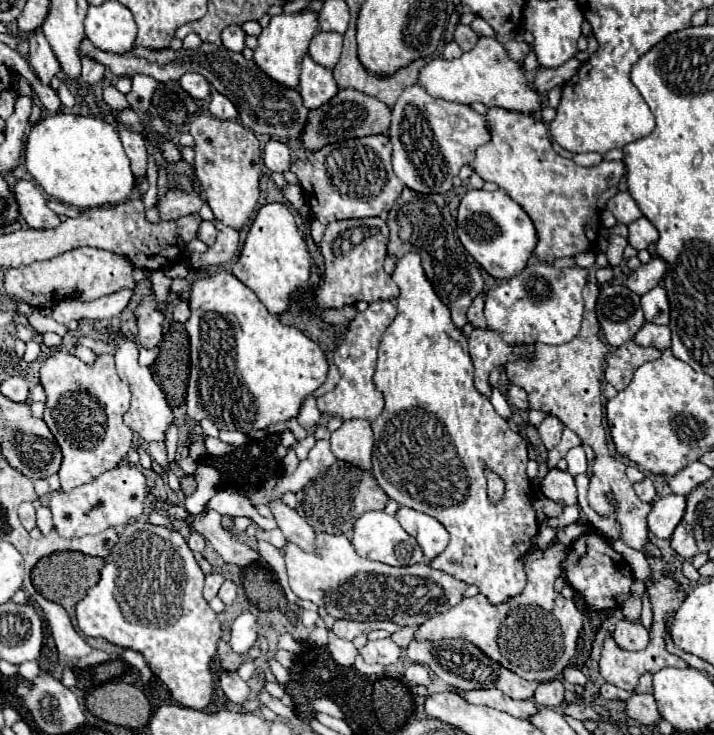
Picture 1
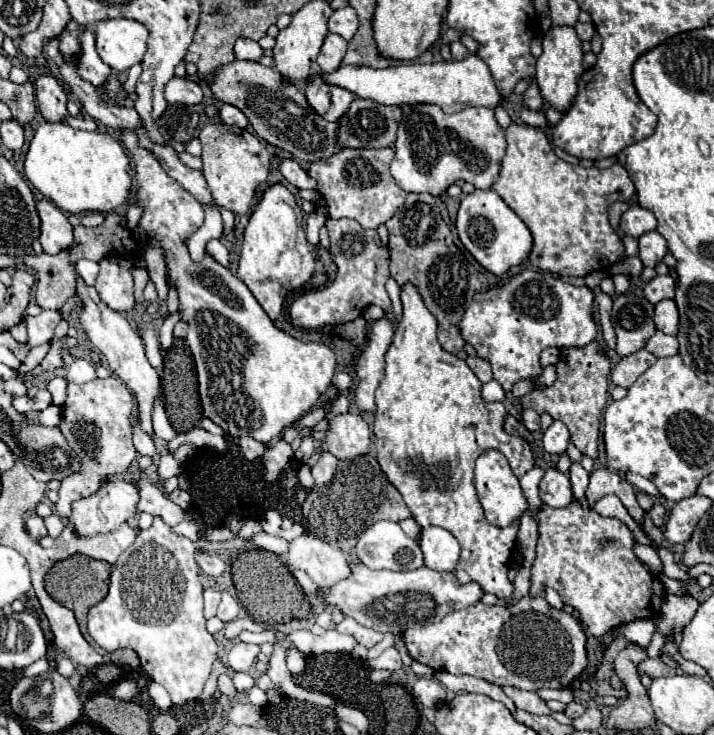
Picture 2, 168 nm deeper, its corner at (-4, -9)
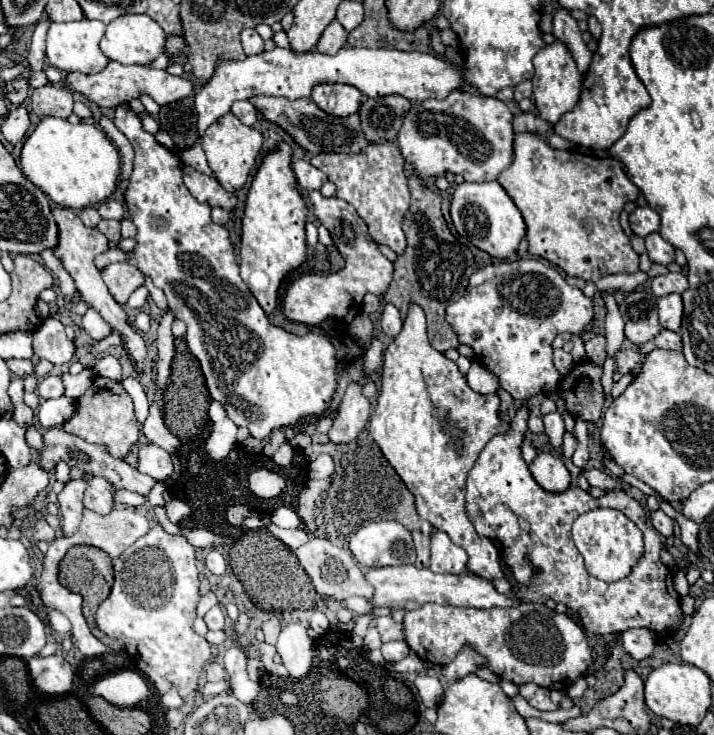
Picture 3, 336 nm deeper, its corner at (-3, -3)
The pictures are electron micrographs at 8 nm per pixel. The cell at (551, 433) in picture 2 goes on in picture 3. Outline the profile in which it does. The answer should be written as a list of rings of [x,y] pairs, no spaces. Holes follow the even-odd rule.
[[[552,412],[552,414],[546,414],[544,418],[544,434],[548,436],[550,440],[550,446],[554,448],[560,448],[562,446],[562,438],[566,434],[566,428],[564,428],[564,418],[560,412]]]

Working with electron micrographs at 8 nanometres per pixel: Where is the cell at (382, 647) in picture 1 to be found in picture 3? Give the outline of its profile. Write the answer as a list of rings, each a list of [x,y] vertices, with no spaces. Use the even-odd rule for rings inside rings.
[[[400,640],[400,642],[386,642],[386,644],[382,644],[380,650],[382,650],[382,656],[388,662],[398,662],[404,656],[410,654],[410,648],[408,648],[408,644],[404,640]]]

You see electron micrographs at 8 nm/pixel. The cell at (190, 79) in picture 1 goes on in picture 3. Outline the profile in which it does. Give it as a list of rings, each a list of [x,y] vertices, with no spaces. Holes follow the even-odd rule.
[[[110,62],[104,68],[104,72],[98,72],[98,74],[78,74],[78,72],[72,72],[72,74],[66,76],[66,82],[72,86],[72,90],[88,96],[100,108],[116,108],[122,102],[130,102],[132,98],[138,98],[142,92],[146,92],[160,106],[164,106],[168,102],[182,100],[182,98],[186,98],[186,96],[190,96],[194,92],[194,84],[188,78],[172,76],[166,70],[156,70],[152,66],[138,66],[138,64],[124,66],[124,64],[118,64],[118,62]]]

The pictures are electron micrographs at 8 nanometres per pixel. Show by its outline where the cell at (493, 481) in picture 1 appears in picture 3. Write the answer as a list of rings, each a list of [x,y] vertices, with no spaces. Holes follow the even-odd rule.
[[[520,408],[510,424],[510,432],[494,436],[482,448],[466,482],[466,512],[480,536],[498,538],[504,546],[506,564],[514,572],[516,598],[522,602],[546,602],[548,598],[564,602],[580,614],[586,632],[618,634],[628,628],[644,626],[668,636],[670,630],[682,622],[680,596],[674,590],[670,570],[660,562],[660,534],[650,526],[642,506],[622,490],[610,490],[602,498],[592,498],[578,486],[558,494],[542,490],[520,454],[526,422],[528,410]],[[596,508],[614,508],[628,514],[644,534],[642,560],[638,560],[630,576],[618,582],[604,582],[588,574],[570,534],[572,522],[582,512]]]

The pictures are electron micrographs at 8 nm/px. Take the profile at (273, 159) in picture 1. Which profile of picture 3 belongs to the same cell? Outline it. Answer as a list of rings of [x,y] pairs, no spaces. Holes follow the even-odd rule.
[[[294,160],[292,162],[292,170],[296,174],[298,184],[304,190],[318,190],[324,182],[326,182],[326,174],[320,172],[318,168],[314,168],[310,162],[306,160]]]

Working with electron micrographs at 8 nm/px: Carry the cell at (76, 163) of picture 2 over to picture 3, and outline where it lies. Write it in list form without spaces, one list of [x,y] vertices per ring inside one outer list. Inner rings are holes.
[[[44,118],[24,142],[20,166],[24,176],[48,194],[52,202],[82,210],[102,204],[114,194],[120,176],[120,154],[112,140],[94,124],[70,124],[62,118]]]

